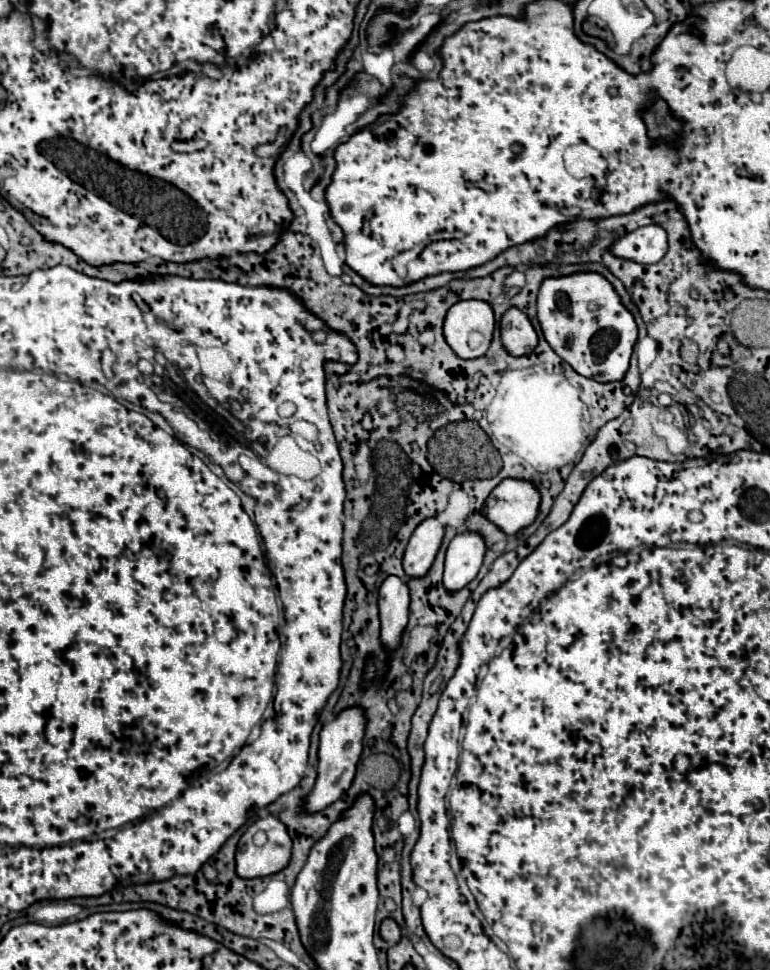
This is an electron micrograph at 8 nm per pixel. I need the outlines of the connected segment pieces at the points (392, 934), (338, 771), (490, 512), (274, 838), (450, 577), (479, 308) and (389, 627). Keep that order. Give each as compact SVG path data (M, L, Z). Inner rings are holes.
M384 919L380 923L380 937L388 943L398 943L402 939L402 929L394 919Z
M354 705L344 711L340 711L332 721L324 725L320 731L320 749L318 749L318 779L314 785L314 791L306 797L306 809L308 811L320 811L328 805L332 805L348 787L352 785L352 779L356 775L356 765L362 753L362 739L366 733L366 717L364 709Z
M504 479L484 505L486 517L506 535L516 535L534 523L540 513L540 491L526 479Z
M268 815L268 817L262 817L262 819L254 821L246 829L246 833L242 835L242 839L238 843L238 849L240 851L236 851L236 873L240 877L244 877L244 879L268 877L268 875L276 875L276 873L280 873L282 869L288 867L288 863L290 863L290 851L292 851L292 839L290 839L290 835L286 831L286 825L278 817ZM260 829L266 832L263 833Z
M464 529L448 545L446 567L444 567L444 585L450 591L466 587L480 571L482 559L486 553L484 537L478 531Z
M470 299L450 307L444 319L444 337L462 359L482 357L492 341L494 313L490 303Z
M388 575L380 585L380 621L382 621L382 643L386 649L396 649L400 645L400 633L408 623L410 589L396 577Z

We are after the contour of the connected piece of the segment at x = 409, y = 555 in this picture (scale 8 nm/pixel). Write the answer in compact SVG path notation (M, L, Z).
M436 517L424 519L412 533L406 553L404 553L404 571L410 577L422 577L428 573L444 537L444 525Z

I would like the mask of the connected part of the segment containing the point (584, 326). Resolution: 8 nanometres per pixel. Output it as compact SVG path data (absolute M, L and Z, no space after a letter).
M594 271L546 277L538 293L538 321L550 347L584 377L608 383L620 381L630 365L638 327L622 305L612 283Z

